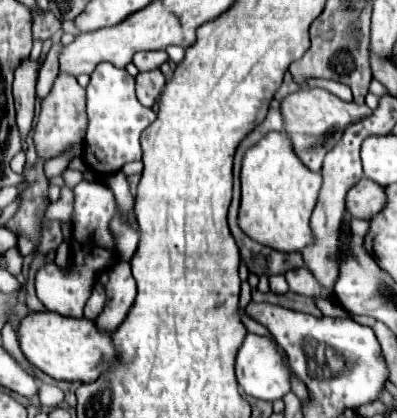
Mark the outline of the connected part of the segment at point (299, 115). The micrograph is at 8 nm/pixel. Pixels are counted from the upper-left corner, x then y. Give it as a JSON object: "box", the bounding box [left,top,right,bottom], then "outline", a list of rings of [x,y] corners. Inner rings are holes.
{"box":[280,88,372,172],"outline":[[[300,88],[280,102],[280,112],[284,118],[284,132],[290,138],[292,150],[312,172],[320,172],[326,152],[336,146],[336,142],[342,138],[342,132],[350,124],[366,118],[372,110],[366,104],[358,106],[354,102],[344,102],[324,88]]]}

